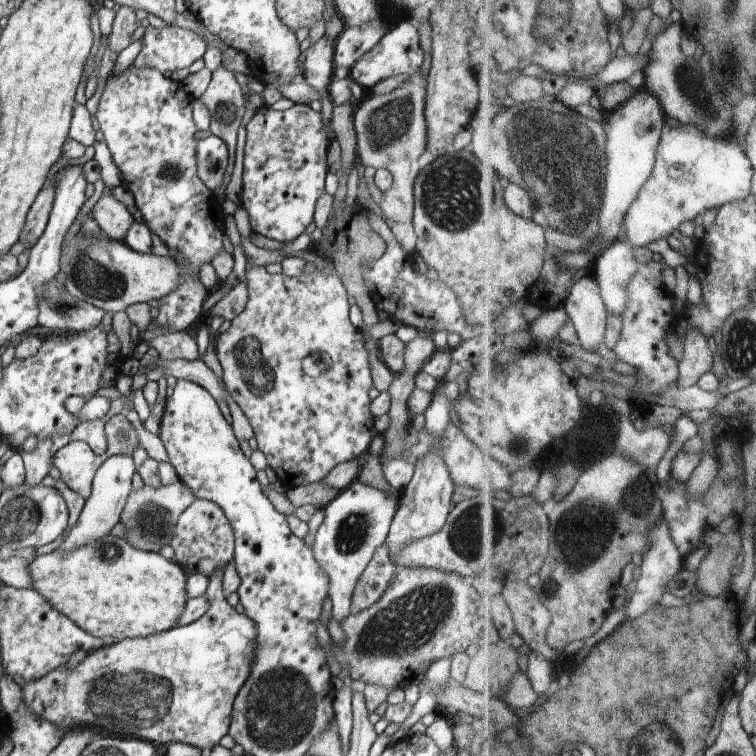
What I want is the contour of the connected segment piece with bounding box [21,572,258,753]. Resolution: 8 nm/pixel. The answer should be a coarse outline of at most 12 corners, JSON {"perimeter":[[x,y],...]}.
{"perimeter":[[222,572],[194,622],[21,686],[68,730],[210,752],[256,622]]}

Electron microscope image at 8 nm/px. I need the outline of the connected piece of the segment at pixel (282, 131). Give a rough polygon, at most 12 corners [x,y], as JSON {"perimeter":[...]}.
{"perimeter":[[264,104],[245,125],[241,208],[286,243],[314,221],[322,112]]}

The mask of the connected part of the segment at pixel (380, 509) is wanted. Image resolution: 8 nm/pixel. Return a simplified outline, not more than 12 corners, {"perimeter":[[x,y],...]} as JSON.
{"perimeter":[[360,481],[324,509],[313,553],[332,616],[385,543],[400,496]]}

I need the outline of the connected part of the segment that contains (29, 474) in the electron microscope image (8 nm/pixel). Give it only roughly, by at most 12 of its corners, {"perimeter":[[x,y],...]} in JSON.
{"perimeter":[[56,434],[21,451],[25,483],[38,486],[53,466],[54,454],[71,441]]}

